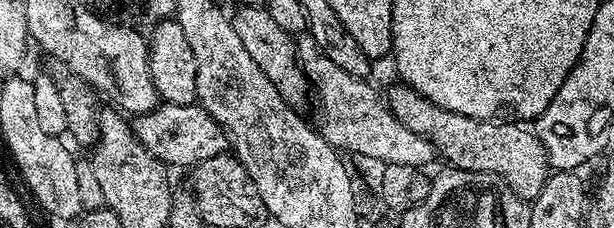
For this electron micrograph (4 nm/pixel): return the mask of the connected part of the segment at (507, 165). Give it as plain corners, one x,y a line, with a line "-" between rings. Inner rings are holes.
395,82
385,92
385,103
397,122
401,122
401,126
413,130
413,134
430,142
436,153
448,160
446,163
450,167
457,168
460,172
482,172
498,178
522,200
528,202
541,194
549,175
547,151
530,127
519,122
474,120
468,116
453,114
429,102
402,82

